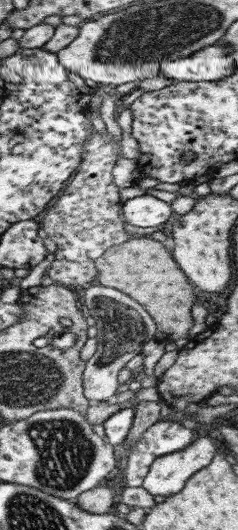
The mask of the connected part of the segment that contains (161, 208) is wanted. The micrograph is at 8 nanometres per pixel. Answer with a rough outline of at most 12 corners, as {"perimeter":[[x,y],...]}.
{"perimeter":[[146,194],[121,205],[123,220],[139,228],[164,225],[168,203]]}

